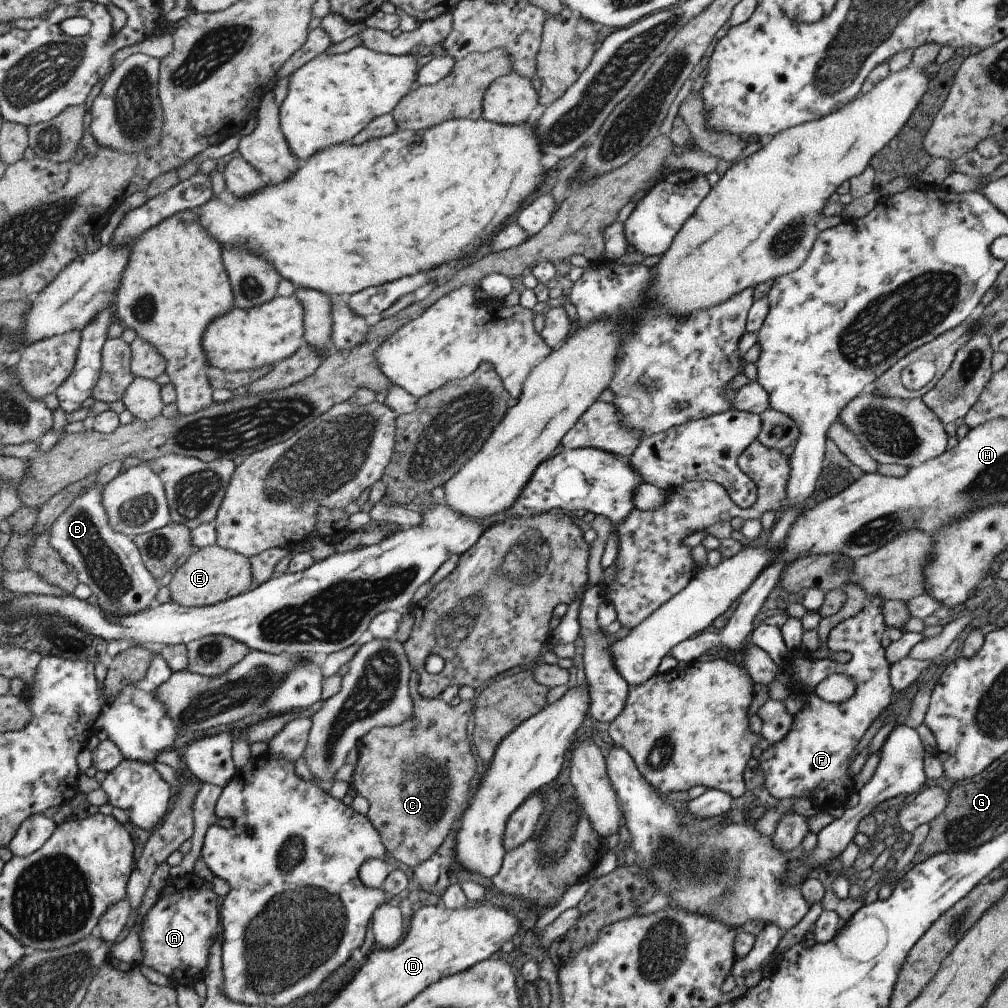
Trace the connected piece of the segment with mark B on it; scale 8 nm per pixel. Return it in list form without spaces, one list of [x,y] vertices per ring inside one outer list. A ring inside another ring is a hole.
[[[87,489],[72,500],[50,526],[48,541],[58,550],[68,571],[93,592],[105,614],[137,612],[156,604],[153,596],[160,586],[143,566],[132,539],[116,533],[108,525],[99,489]]]

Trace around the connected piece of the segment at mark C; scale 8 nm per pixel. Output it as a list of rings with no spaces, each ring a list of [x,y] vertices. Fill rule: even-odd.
[[[411,672],[408,678],[408,695],[411,699],[412,715],[398,725],[373,727],[361,736],[358,757],[354,764],[351,790],[367,799],[367,820],[380,836],[381,844],[395,860],[414,866],[427,860],[443,842],[447,832],[455,826],[468,801],[469,780],[475,774],[475,758],[465,733],[465,724],[472,712],[472,700],[449,706],[444,700],[424,699],[417,692],[418,678]]]

